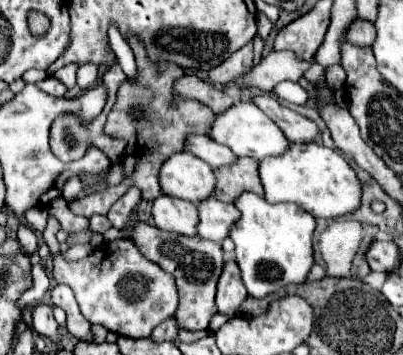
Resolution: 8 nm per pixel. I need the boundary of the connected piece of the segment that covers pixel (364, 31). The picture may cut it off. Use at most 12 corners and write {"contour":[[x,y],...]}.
{"contour":[[357,19],[347,41],[359,47],[375,43],[375,25]]}

